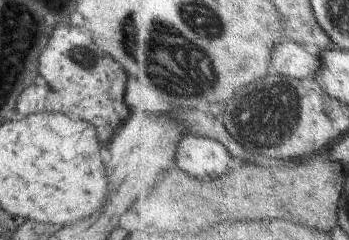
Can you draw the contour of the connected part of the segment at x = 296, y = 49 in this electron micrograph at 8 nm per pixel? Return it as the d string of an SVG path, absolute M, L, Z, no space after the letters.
M284 39L272 50L270 73L297 80L312 78L320 67L319 57L319 51Z

